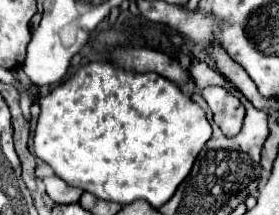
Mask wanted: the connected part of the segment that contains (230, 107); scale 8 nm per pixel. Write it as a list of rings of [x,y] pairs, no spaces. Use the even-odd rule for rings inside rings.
[[[206,87],[198,93],[206,99],[208,107],[212,109],[214,123],[222,129],[222,133],[226,133],[226,137],[234,137],[244,121],[242,103],[224,87]]]

